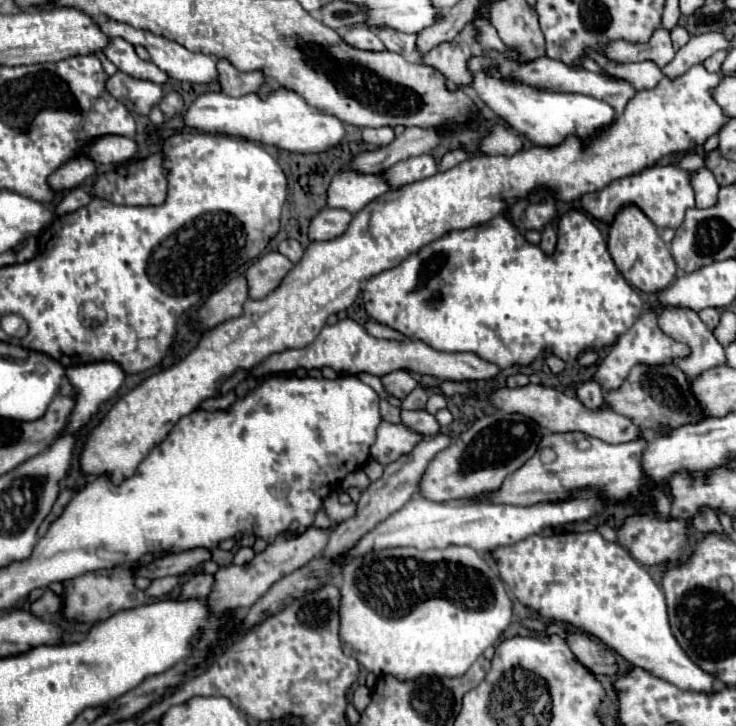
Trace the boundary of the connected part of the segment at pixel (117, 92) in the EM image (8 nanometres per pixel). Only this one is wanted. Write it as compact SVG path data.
M121 71L109 77L107 89L117 101L125 103L125 107L137 115L149 115L151 109L159 105L163 99L161 85L155 85L151 81L133 79Z

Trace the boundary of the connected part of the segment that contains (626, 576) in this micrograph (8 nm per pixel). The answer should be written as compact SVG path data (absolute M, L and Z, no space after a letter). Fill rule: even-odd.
M597 531L585 533L563 533L553 537L527 537L519 543L499 547L493 551L499 567L501 579L507 583L509 591L529 609L537 611L541 617L569 623L585 633L595 635L605 645L615 649L623 659L627 659L633 667L641 667L659 679L681 687L683 691L697 693L717 693L717 677L713 673L703 671L681 651L681 645L673 637L667 617L667 603L663 591L655 585L649 573L635 563L627 551L623 551L617 543L603 539Z

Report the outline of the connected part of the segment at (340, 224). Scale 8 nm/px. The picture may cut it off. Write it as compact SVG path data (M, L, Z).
M323 209L309 225L309 239L311 241L329 241L335 237L341 237L353 215L343 209Z

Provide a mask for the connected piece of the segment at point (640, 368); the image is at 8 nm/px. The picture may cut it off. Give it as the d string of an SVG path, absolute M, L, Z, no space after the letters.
M667 363L667 365L637 365L631 369L629 377L621 383L619 389L605 391L605 403L617 411L619 415L631 417L639 427L647 431L667 431L673 427L681 427L685 423L701 421L701 413L697 401L689 391L687 375Z

